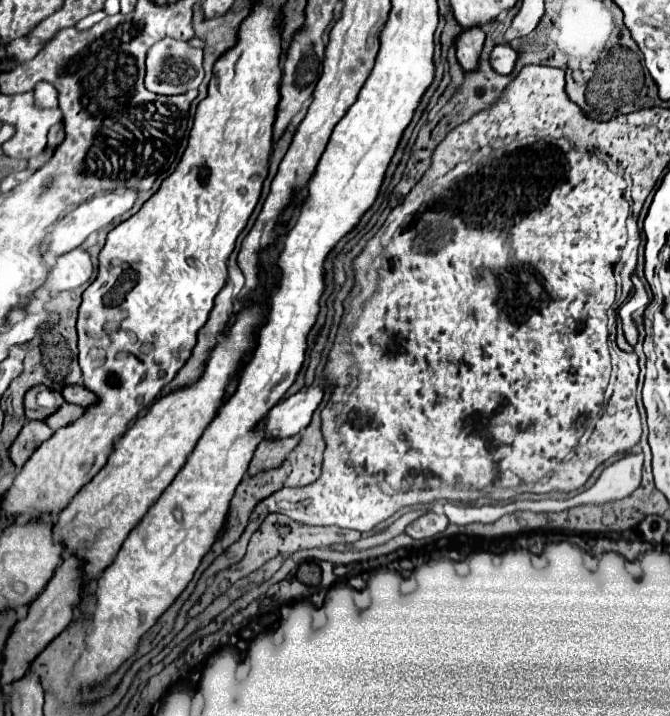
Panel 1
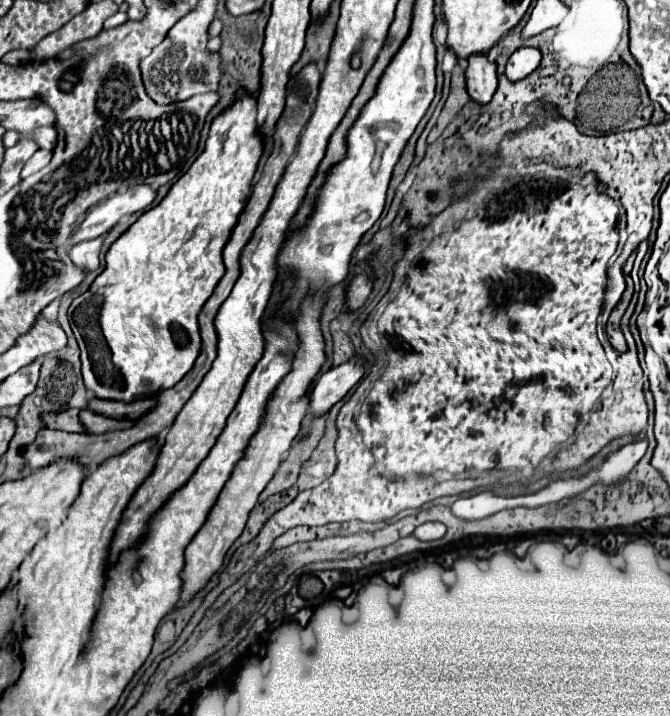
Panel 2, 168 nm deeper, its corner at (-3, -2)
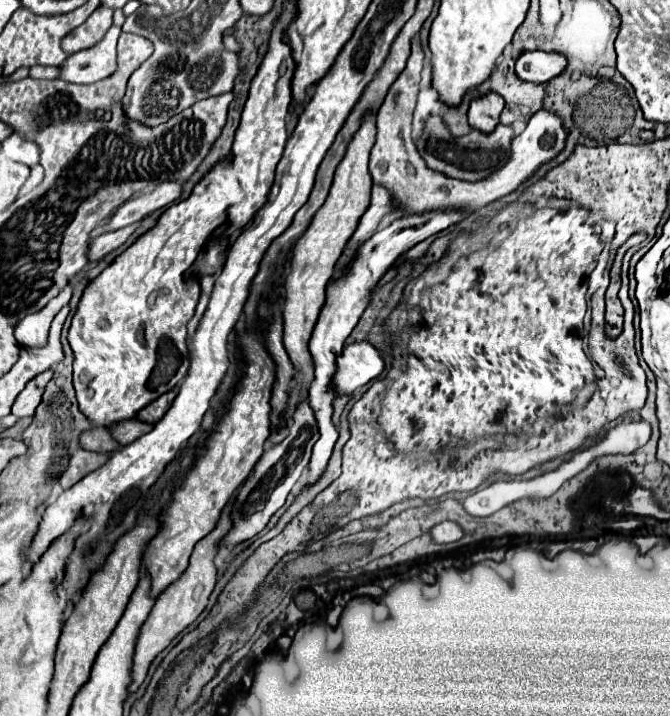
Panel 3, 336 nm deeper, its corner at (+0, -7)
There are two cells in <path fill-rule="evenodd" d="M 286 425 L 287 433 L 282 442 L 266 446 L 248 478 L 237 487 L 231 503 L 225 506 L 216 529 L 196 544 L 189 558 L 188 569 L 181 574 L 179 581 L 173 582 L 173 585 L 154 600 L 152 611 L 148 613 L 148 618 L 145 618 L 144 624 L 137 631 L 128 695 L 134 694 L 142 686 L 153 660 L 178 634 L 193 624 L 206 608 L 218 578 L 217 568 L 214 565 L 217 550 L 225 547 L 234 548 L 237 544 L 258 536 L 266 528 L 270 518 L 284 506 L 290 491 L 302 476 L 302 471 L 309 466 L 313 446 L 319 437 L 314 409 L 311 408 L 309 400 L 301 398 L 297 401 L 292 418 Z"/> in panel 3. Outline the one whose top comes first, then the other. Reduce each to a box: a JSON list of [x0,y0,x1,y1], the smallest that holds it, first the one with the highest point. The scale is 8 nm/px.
[[217,398,319,549],[128,503,231,695]]

